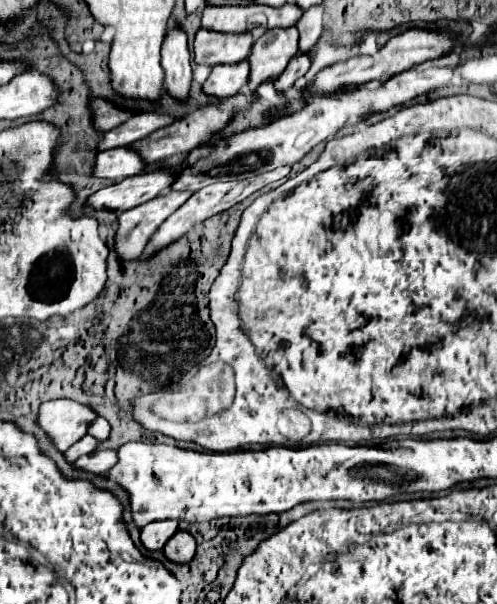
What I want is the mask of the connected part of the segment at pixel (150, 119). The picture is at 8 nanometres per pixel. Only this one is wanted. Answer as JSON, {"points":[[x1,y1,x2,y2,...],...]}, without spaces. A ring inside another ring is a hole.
{"points":[[141,111,141,113,133,115,129,121,125,121,123,125,107,131,103,135,103,139,99,141,99,151,113,149,113,147,123,147,123,145,131,145,131,143,135,143,139,139,145,139,147,135,151,135,159,127,171,125,173,121,175,121,175,117,171,117,169,113]]}

